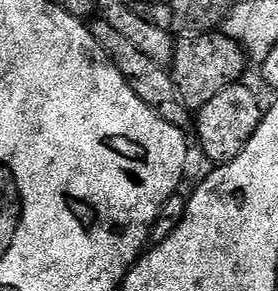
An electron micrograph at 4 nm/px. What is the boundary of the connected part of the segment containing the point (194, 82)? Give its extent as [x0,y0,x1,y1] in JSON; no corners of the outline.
[169,30,249,110]

